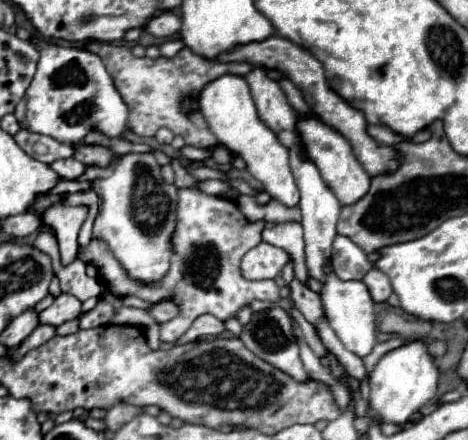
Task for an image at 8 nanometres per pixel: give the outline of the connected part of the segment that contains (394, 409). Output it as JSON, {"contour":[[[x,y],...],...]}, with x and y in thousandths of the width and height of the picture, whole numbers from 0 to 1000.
{"contour":[[[902,775],[859,784],[825,802],[791,848],[791,930],[816,961],[868,961],[885,934],[927,911],[936,889],[936,852],[940,848]]]}

